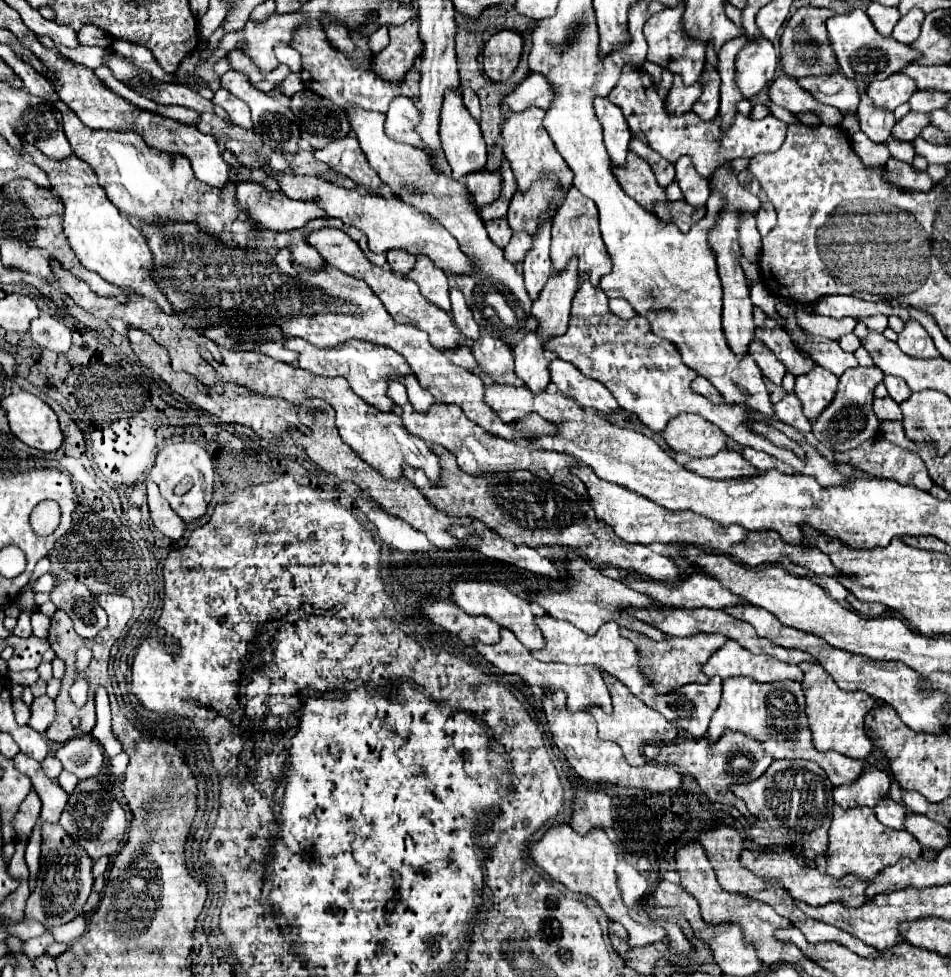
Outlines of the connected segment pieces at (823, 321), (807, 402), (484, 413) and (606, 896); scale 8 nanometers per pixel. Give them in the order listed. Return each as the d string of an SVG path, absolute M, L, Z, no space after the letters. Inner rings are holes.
M796 307L796 315L798 315L798 323L804 331L808 331L812 335L822 335L822 337L828 337L834 341L838 341L846 333L852 333L856 327L856 319L852 319L852 317L842 317L836 321L830 317L808 313L804 307Z
M818 365L810 373L796 377L794 393L802 401L804 415L812 423L818 419L820 411L824 411L824 407L828 407L828 403L834 399L836 387L838 387L838 377Z
M168 223L162 229L146 225L142 233L154 253L152 277L174 307L180 305L180 311L192 313L194 327L208 327L224 317L230 317L234 325L274 323L282 327L284 335L306 339L316 347L336 347L348 339L386 345L408 361L420 385L428 389L438 403L456 403L462 407L468 419L478 423L488 433L508 441L528 443L536 441L540 435L556 433L556 425L548 423L536 413L512 423L504 423L488 405L484 405L486 387L482 379L446 359L446 353L432 347L424 331L394 323L382 301L364 281L348 277L334 267L324 271L294 269L286 249L276 255L274 265L274 259L270 257L268 261L266 253L228 249L220 245L194 223Z
M556 825L548 829L538 843L534 843L530 855L538 867L542 867L552 879L560 881L566 889L594 897L604 909L604 913L610 917L610 921L624 925L624 929L628 931L630 947L668 943L668 935L660 925L642 925L630 917L628 907L624 905L618 889L616 865L620 857L616 853L616 845L608 839L608 835L602 829L592 829L586 835L578 835L570 825Z

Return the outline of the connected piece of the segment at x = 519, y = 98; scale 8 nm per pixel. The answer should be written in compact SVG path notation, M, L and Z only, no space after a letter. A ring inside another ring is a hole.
M532 73L530 79L524 79L516 89L512 89L504 97L502 107L504 107L504 115L508 111L524 111L526 107L532 105L548 109L552 99L554 99L554 87L546 81L544 75Z

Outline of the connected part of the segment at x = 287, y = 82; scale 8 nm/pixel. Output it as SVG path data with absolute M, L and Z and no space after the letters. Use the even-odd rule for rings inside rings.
M290 73L284 81L282 81L282 93L286 95L286 97L292 97L292 93L298 93L298 91L302 91L304 89L304 83L302 83L302 79L300 79L300 75L296 75L296 73Z

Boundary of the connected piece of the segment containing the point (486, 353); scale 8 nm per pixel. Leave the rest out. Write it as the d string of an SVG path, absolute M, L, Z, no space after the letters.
M482 331L480 339L474 341L474 345L472 345L472 355L474 355L478 367L484 373L488 373L494 379L494 383L510 385L510 387L512 385L516 385L516 387L524 385L514 373L512 347L502 343L500 339L494 339L486 331Z

